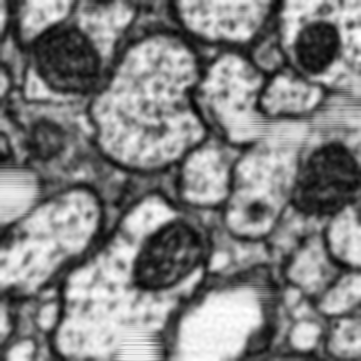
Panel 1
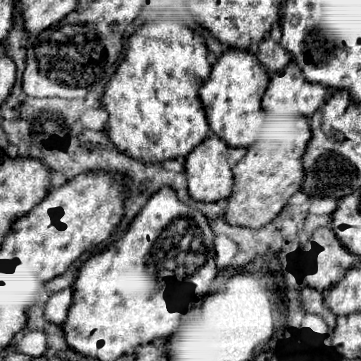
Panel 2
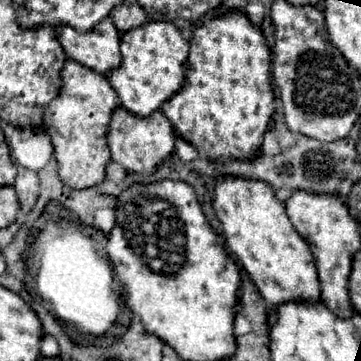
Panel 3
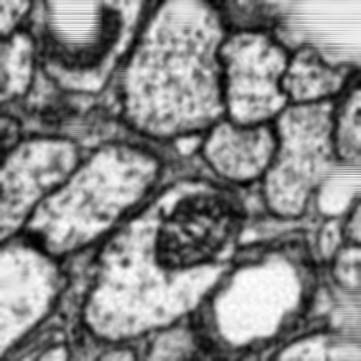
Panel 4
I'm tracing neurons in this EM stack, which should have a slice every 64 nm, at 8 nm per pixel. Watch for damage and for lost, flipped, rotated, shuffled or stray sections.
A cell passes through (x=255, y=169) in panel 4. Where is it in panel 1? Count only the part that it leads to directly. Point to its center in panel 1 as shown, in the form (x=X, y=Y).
(x=206, y=177)

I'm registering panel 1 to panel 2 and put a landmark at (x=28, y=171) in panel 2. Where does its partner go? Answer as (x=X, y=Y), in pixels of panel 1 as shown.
(x=29, y=173)

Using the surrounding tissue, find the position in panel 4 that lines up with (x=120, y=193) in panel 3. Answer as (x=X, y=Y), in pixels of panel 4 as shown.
(x=233, y=212)

